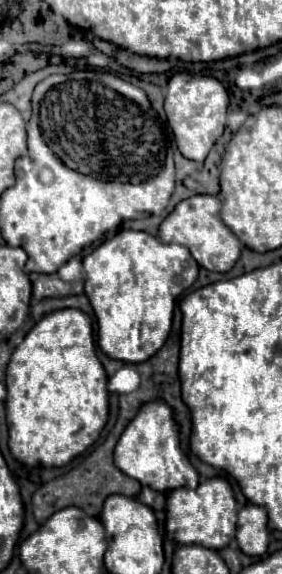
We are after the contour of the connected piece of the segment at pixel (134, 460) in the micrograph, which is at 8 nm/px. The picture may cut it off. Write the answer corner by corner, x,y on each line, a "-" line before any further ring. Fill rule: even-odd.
150,401
142,405
114,449
114,463
122,469
122,473
154,491
172,491
178,487
196,489
198,485
198,473
180,449
178,425
172,417
172,409
164,401

